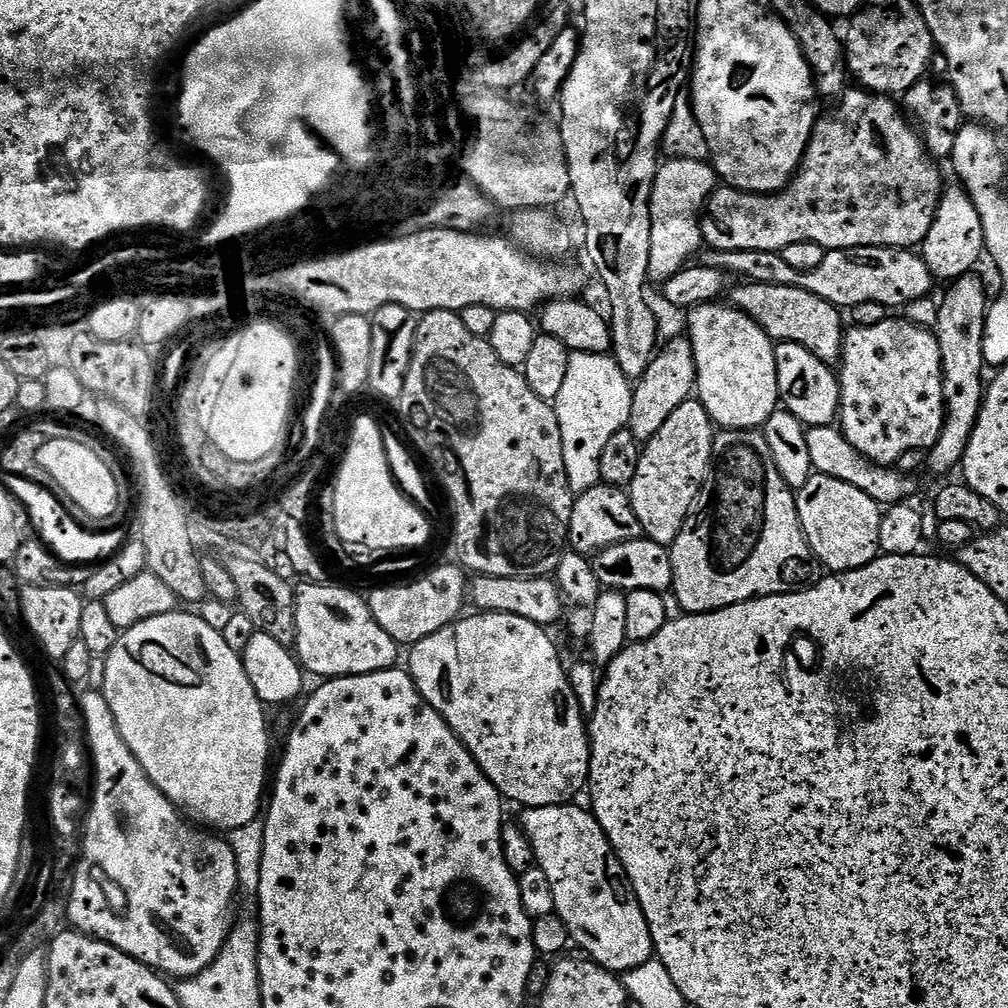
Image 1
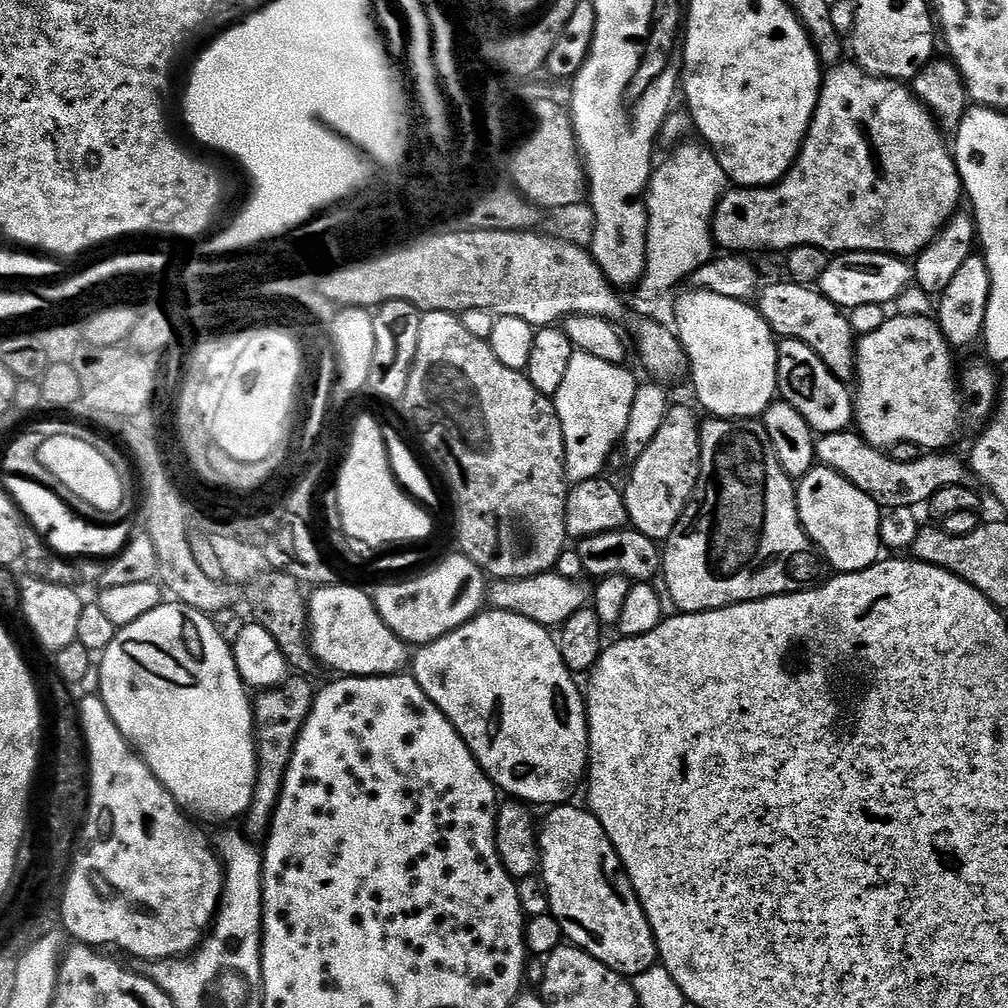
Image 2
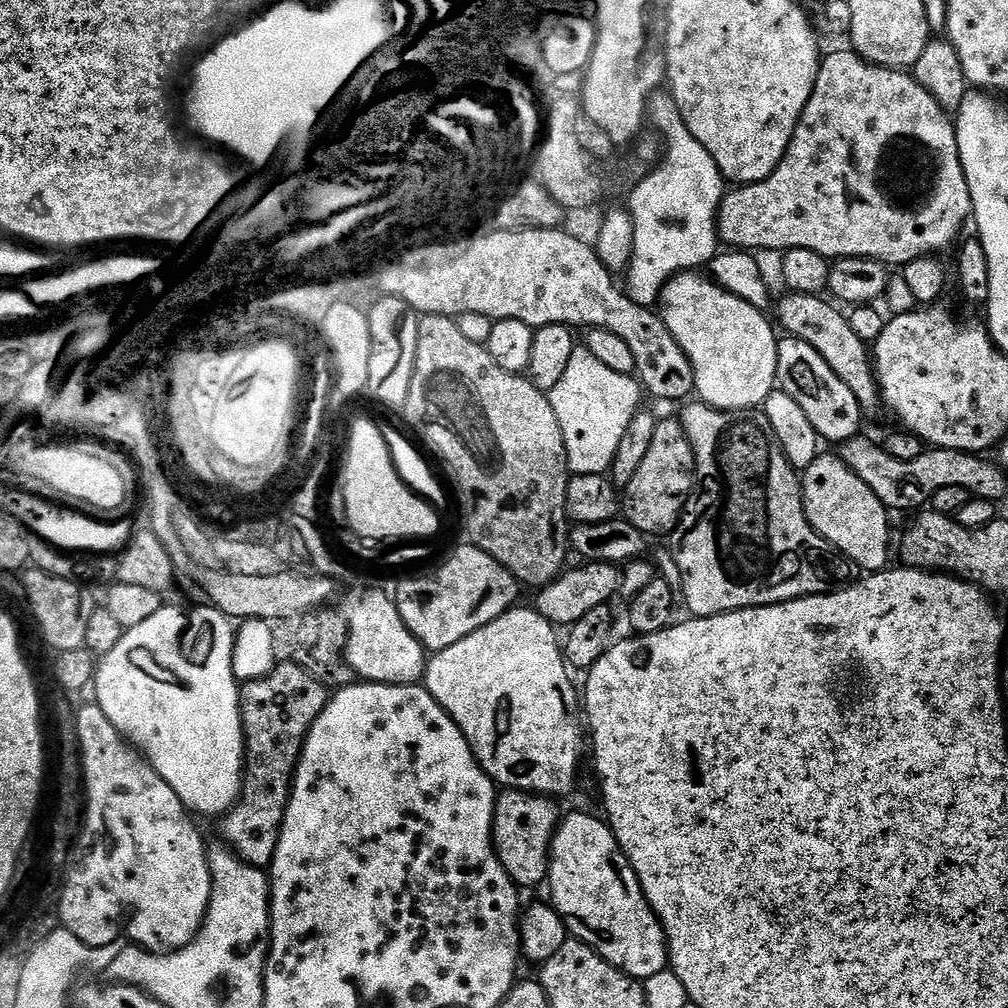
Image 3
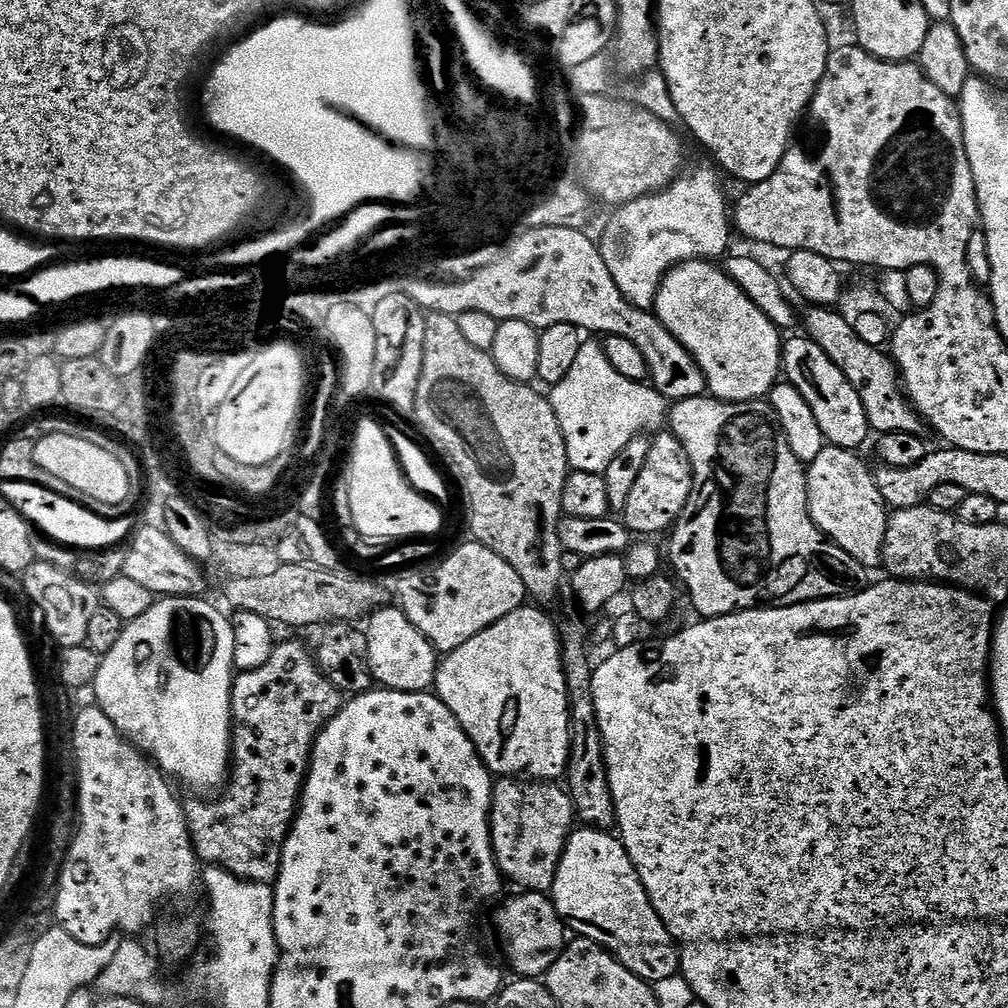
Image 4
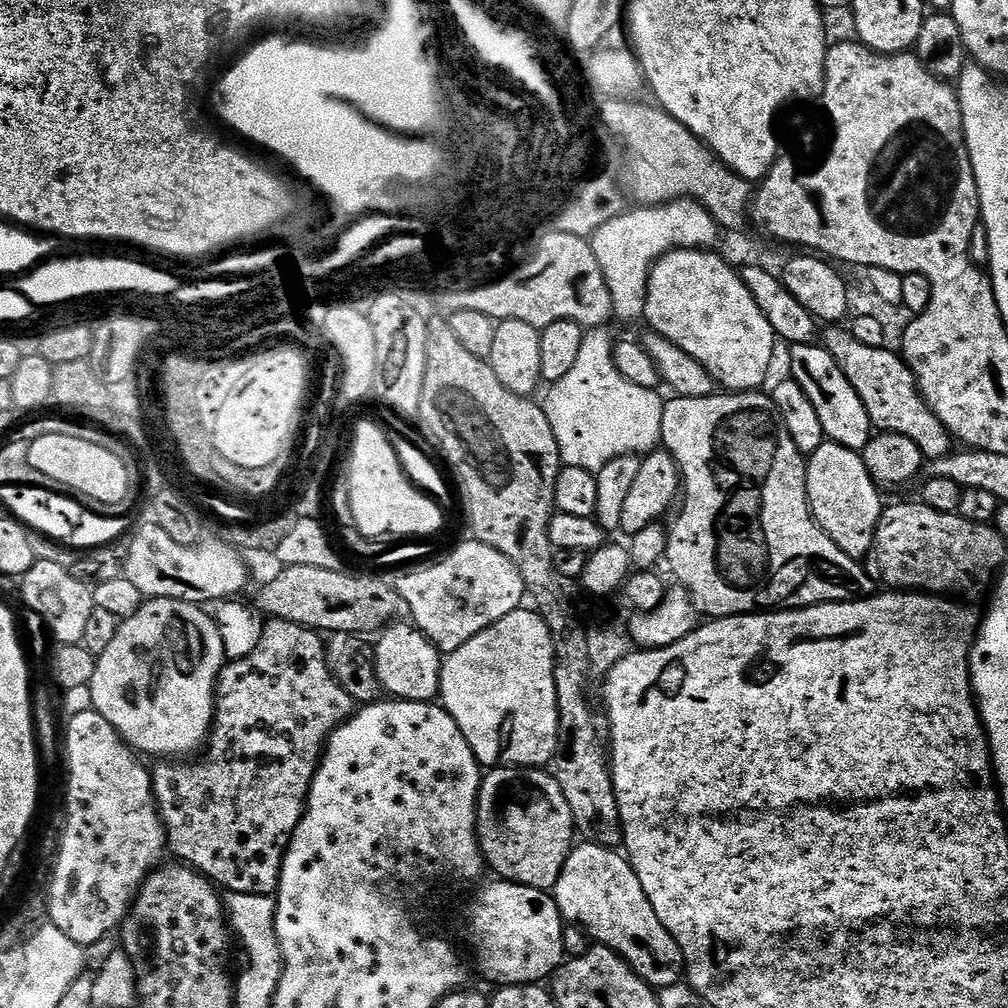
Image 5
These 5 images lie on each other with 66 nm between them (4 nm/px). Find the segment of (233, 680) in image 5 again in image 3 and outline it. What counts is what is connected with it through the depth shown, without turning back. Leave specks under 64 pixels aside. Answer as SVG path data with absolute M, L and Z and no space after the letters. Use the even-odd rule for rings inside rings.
M297 662L277 663L272 672L249 680L240 689L240 717L244 723L244 787L240 798L219 821L223 843L256 868L271 865L288 800L292 796L292 777L300 762L304 737L314 726L318 714L327 706L329 689L319 684Z

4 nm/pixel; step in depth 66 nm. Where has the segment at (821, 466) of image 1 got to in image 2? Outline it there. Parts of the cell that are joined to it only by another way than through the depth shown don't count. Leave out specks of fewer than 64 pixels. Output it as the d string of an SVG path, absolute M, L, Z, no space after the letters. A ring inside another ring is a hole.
M854 430L832 432L816 440L816 459L823 466L834 469L858 486L868 497L874 498L881 509L918 508L943 486L967 483L968 468L961 460L948 452L930 452L914 462L898 462L881 449L870 446L864 437Z

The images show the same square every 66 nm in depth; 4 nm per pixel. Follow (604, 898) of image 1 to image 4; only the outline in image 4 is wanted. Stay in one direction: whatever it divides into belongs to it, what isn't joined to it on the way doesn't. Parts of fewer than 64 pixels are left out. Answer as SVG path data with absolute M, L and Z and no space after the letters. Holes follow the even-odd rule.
M580 826L568 836L550 899L577 937L602 946L638 978L655 982L680 972L680 950L658 918L624 843L611 831Z

